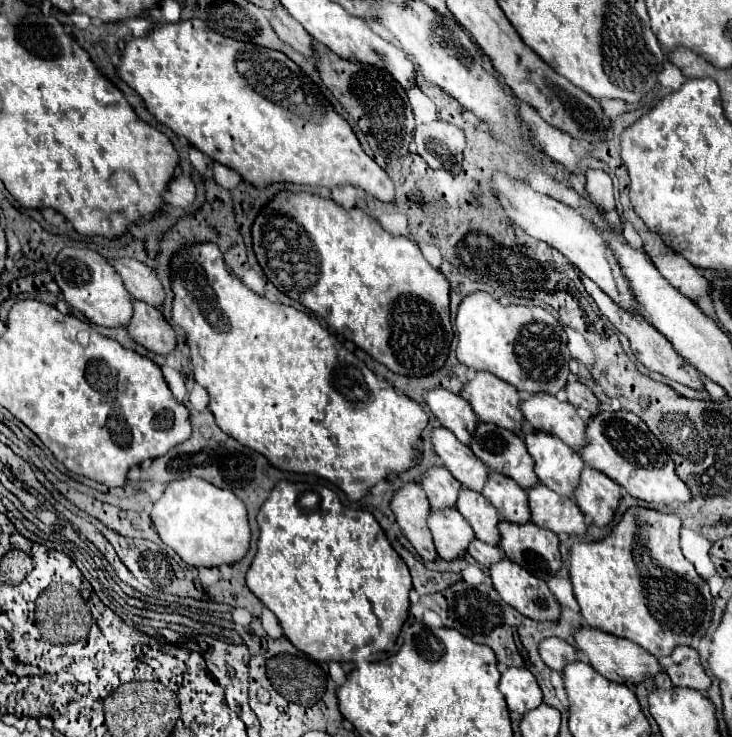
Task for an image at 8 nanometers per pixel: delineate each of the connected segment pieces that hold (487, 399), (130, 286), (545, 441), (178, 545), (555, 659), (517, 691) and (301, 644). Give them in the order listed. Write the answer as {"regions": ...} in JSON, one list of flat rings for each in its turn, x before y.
{"regions":[[[477,371,475,379,467,381,463,391,469,393,469,403,481,421,507,427,509,431,519,429,523,421,519,411,521,397,513,385,491,373]],[[117,257,113,259,111,265,121,275,123,285,131,293,133,299,141,299,153,307,161,305,165,293,151,267,131,257]],[[537,429,525,433,525,445,535,461,535,475,539,481,551,491,571,497,581,469,585,467,579,453,575,453,559,437]],[[187,477,167,483,161,499,153,503,151,521,161,541,193,567,213,567,201,563,231,565,247,553,251,539,243,501,227,489,217,489,215,485,201,481,199,477]],[[547,637,539,643,539,655,545,661,545,665,549,669,561,671,563,665,567,665,569,661,575,661,575,647,569,645,567,641,559,639,559,637]],[[507,667,501,673,499,691,505,695,509,711,523,715,525,711,541,705,541,689,529,669]],[[279,481,261,505,257,525,259,541,245,577,247,587,275,613,283,635,301,653,315,661,373,661,379,651,395,645,409,611,411,575,371,513,345,509,339,497,323,485]]]}

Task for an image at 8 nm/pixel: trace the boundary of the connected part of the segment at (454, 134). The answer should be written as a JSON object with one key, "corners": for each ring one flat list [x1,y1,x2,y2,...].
{"corners":[[443,121,417,125,413,139,417,143,417,153,431,169,445,169,447,173,457,173,457,169,461,169,465,135,459,127]]}

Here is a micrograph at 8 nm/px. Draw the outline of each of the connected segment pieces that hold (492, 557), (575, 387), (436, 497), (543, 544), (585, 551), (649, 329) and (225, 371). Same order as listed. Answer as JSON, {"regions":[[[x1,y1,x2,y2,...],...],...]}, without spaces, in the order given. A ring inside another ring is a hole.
{"regions":[[[473,539,467,547,467,553,481,565,489,565,493,561,499,561,501,559,501,553,499,553,499,547,495,545,489,545,485,541,479,541,479,539]],[[569,379,569,383,565,385,565,393,567,393,567,401,571,405,587,409,589,413,597,413,599,411,597,397,589,391,589,387,585,387,583,383,579,383,577,379]],[[429,467,423,475,419,485,423,487,431,509,445,509,453,507,457,501,457,493,461,489,461,483,445,469,445,467]],[[499,521,499,535,503,553,535,577,547,579,559,571,559,539,553,531,541,529,531,521,525,525]],[[629,507,607,537,589,543,577,541,569,553,569,575,583,619,605,633,641,645,655,657,669,655,677,645,689,645,693,635,705,635,711,623,709,613,713,609,713,597,707,583,697,575,697,571,693,571,693,563,683,557,679,531,681,519,677,515,667,515,647,507]],[[579,275,579,277,581,277,581,281,583,281,583,285,585,285,585,291,587,291,587,293,593,297,593,301,597,303,599,311,613,323,613,327,615,327,617,331,621,331,621,333,629,339,631,349,633,349,633,355,635,355,647,369,657,371,657,373,665,375,667,379,679,381,679,383,689,385,689,387,693,387,693,389,701,389,701,387,703,387,703,383,701,383,699,377,697,377,697,371,691,369,691,365,683,363,683,359,675,353,675,349,671,347,671,343,669,343,653,325,649,325,643,315,625,311,625,309,623,309,621,305,617,305,605,291,601,291,601,287,597,287,589,277,585,277,585,275],[691,377,693,377,693,379,691,379]],[[193,243,181,247,173,257,171,257,171,267,169,267,169,279,171,279,171,291,173,291,173,309,171,309,171,319,183,327,187,345,191,349,191,363,193,363,193,375,195,381,207,389,209,393,209,409,215,415,217,425,229,433,233,439,237,439,241,445,259,451,269,459,271,465,283,471,295,471,295,473,313,473,317,477,323,477,337,485,351,501,359,501,377,481,385,479,387,473,401,473,409,469,411,465,417,465,417,441,427,425,429,417,421,409,421,405,405,395,399,395,391,383,385,379,377,377,361,359,357,359,349,349,345,349,343,343,337,341,335,335,331,335,327,329,321,327,321,323,305,315,303,311,297,311,295,307,287,307,281,303,271,303,269,299,253,293,249,287,243,285,243,281,227,269,223,261,223,253,215,243]]]}

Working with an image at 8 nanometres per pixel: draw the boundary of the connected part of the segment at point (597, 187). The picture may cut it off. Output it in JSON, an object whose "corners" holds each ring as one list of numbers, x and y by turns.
{"corners":[[587,169,585,177,587,177,587,193,591,201,597,203,603,213,611,211,615,207,611,177,605,171,595,171,595,169]]}

